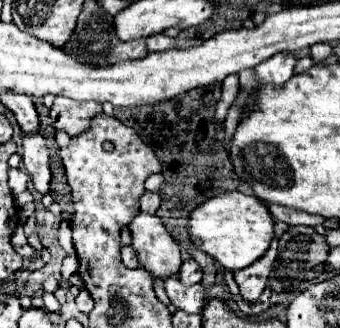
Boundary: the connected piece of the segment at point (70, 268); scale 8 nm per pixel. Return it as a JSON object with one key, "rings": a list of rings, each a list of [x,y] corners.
{"rings":[[[75,254],[65,256],[63,266],[61,266],[61,276],[63,278],[71,278],[73,274],[77,274],[77,270],[79,270],[79,258]]]}

